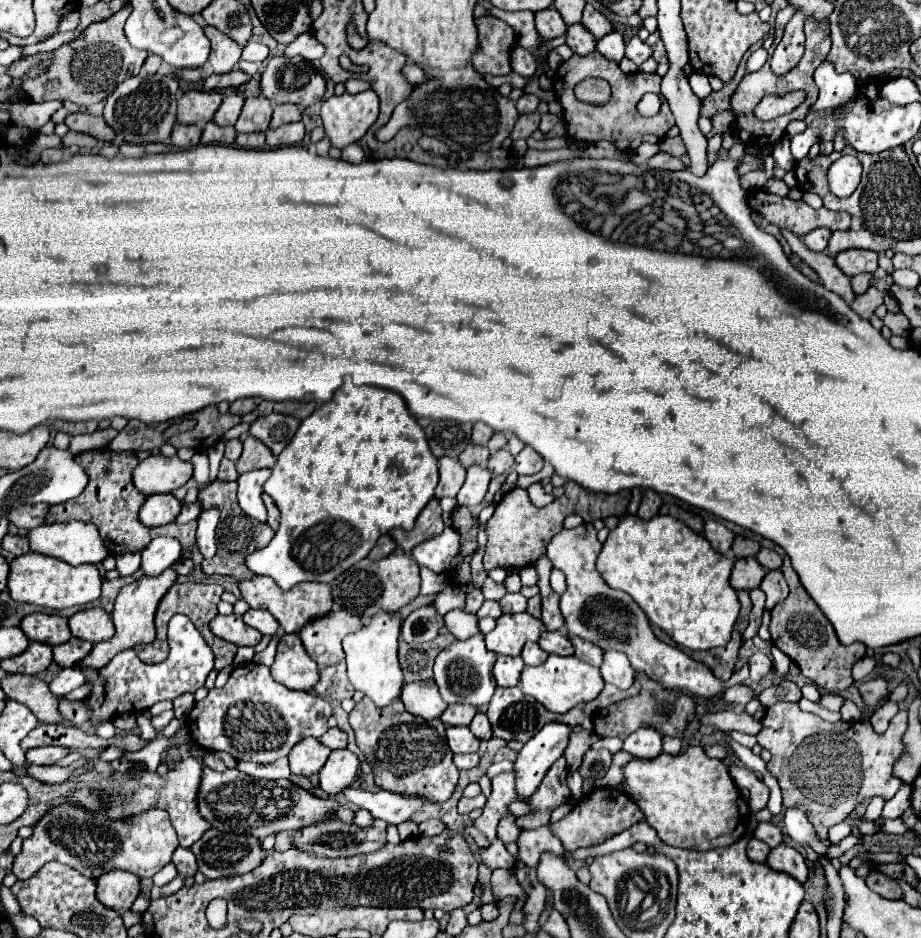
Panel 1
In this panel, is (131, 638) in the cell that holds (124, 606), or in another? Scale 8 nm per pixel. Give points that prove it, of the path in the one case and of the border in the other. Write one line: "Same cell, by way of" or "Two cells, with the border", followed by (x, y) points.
Same cell, by way of (130, 622)

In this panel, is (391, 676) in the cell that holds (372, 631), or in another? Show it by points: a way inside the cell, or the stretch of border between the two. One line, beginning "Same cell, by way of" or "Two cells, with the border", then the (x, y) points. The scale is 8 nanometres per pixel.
Same cell, by way of (366, 653)

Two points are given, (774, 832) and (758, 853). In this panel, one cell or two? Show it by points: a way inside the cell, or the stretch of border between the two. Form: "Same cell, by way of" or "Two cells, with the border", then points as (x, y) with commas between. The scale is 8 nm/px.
Two cells, with the border (752, 835), (755, 838), (758, 838), (759, 840), (765, 842), (765, 844), (768, 844), (772, 849)

